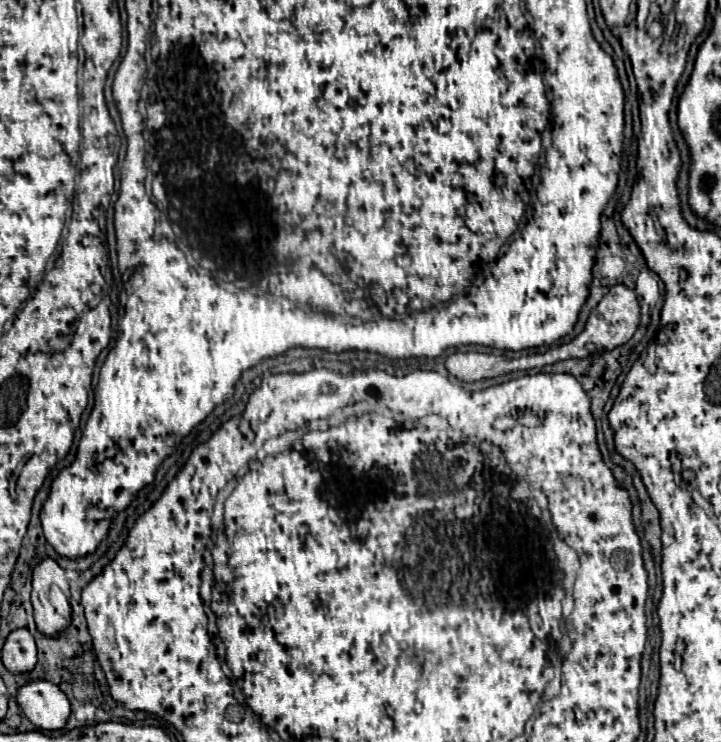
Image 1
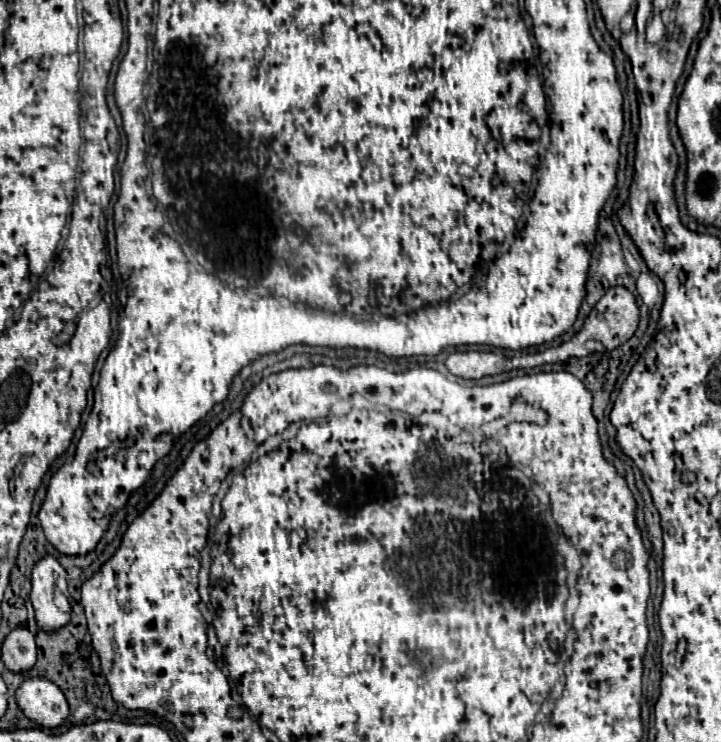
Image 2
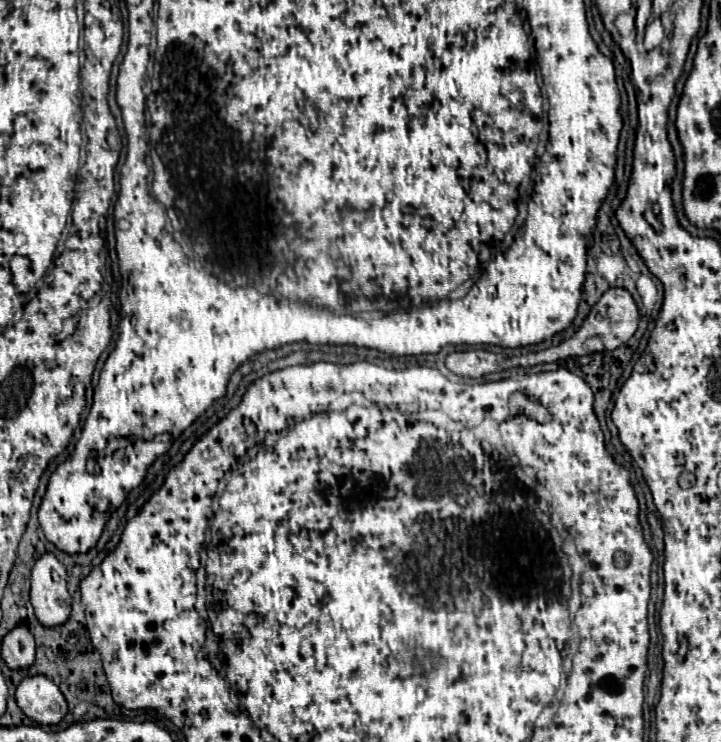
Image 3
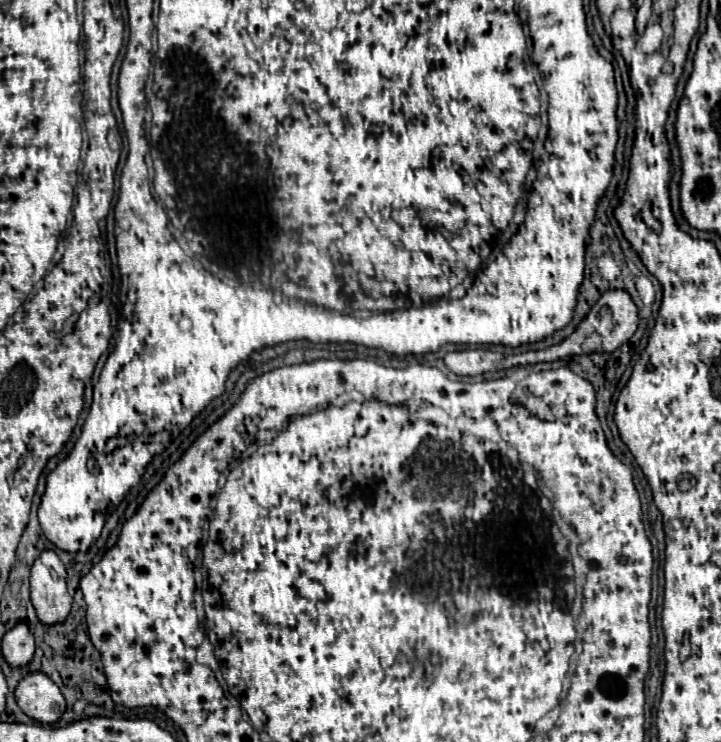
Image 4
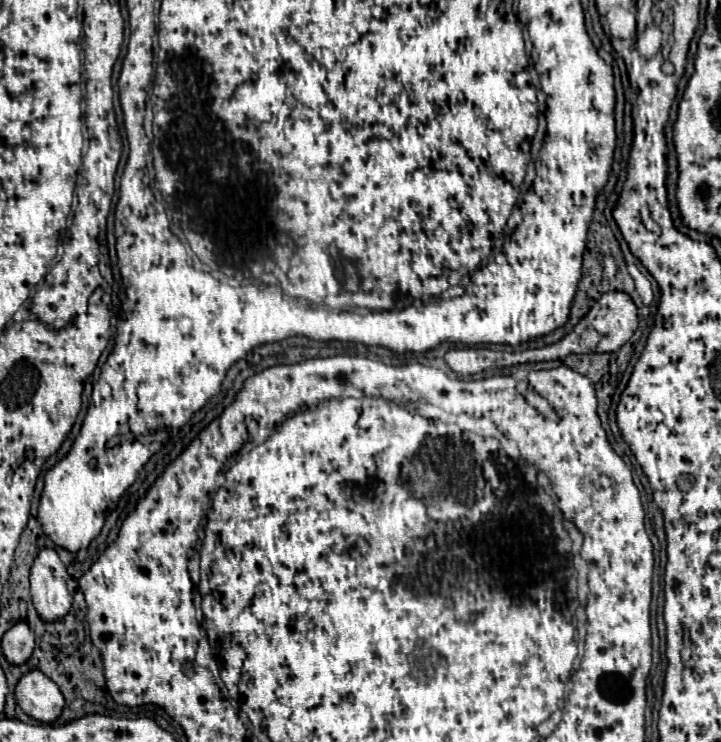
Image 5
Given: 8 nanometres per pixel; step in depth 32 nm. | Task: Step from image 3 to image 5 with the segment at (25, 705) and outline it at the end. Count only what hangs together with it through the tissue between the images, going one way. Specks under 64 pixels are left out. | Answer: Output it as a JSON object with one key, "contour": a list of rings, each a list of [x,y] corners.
{"contour":[[[32,670],[20,678],[16,684],[16,702],[18,706],[40,722],[54,722],[64,710],[66,702],[60,694],[60,688],[40,670]]]}

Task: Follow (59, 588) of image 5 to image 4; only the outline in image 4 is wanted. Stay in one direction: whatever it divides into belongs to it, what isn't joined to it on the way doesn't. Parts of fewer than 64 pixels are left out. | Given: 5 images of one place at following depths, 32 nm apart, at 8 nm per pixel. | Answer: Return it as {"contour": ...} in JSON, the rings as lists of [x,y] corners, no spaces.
{"contour":[[[44,550],[30,574],[30,596],[42,624],[60,624],[70,614],[72,596],[66,590],[66,568],[52,550]]]}

